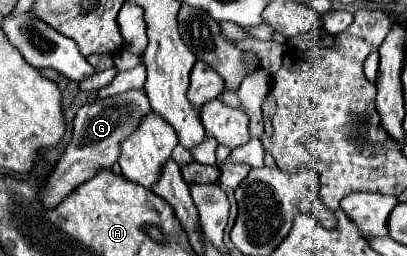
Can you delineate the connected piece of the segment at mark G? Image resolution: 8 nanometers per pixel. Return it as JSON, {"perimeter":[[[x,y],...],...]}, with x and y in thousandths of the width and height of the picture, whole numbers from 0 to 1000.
{"perimeter":[[[351,344],[317,352],[273,383],[233,391],[229,406],[209,406],[189,430],[179,469],[179,531],[160,578],[160,602],[140,633],[135,664],[115,695],[115,734],[101,766],[115,813],[140,805],[189,719],[219,703],[243,656],[273,656],[297,602],[297,547],[312,547],[346,469],[371,438],[366,383]]]}

